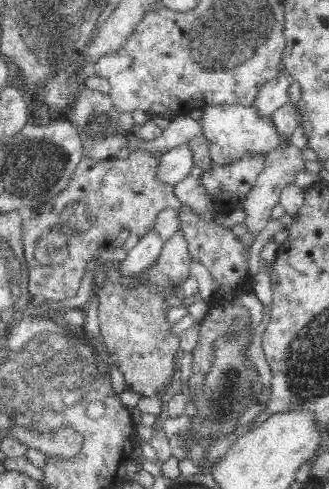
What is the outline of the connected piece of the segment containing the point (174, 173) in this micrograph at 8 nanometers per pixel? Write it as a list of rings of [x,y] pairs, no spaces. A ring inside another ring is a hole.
[[[189,145],[179,146],[160,156],[156,164],[156,178],[164,184],[173,184],[184,180],[195,165],[193,152]]]

